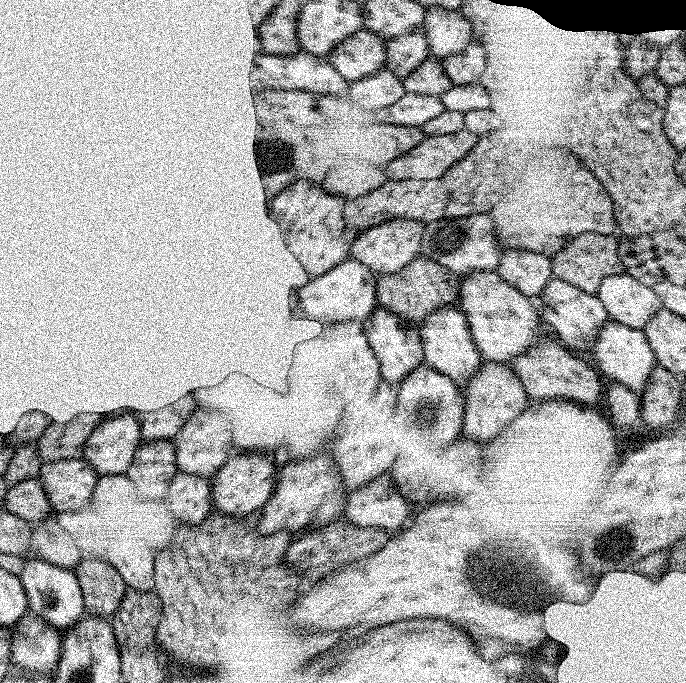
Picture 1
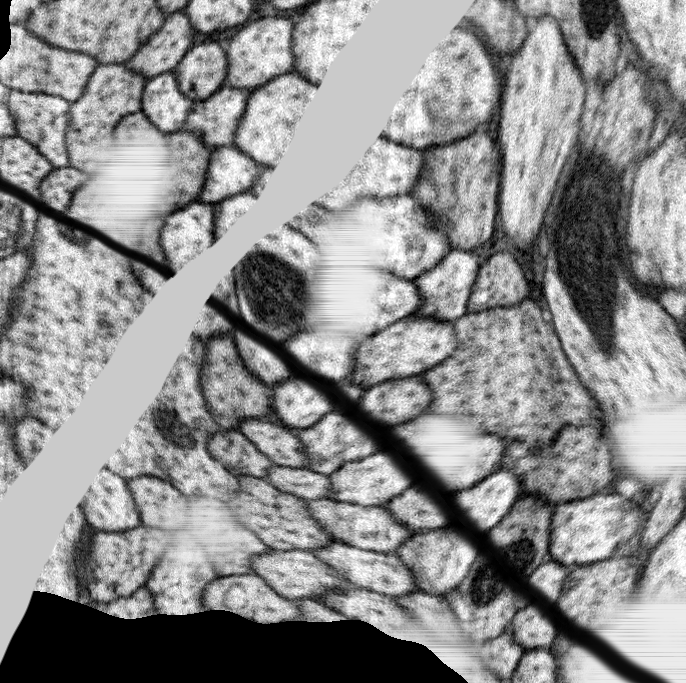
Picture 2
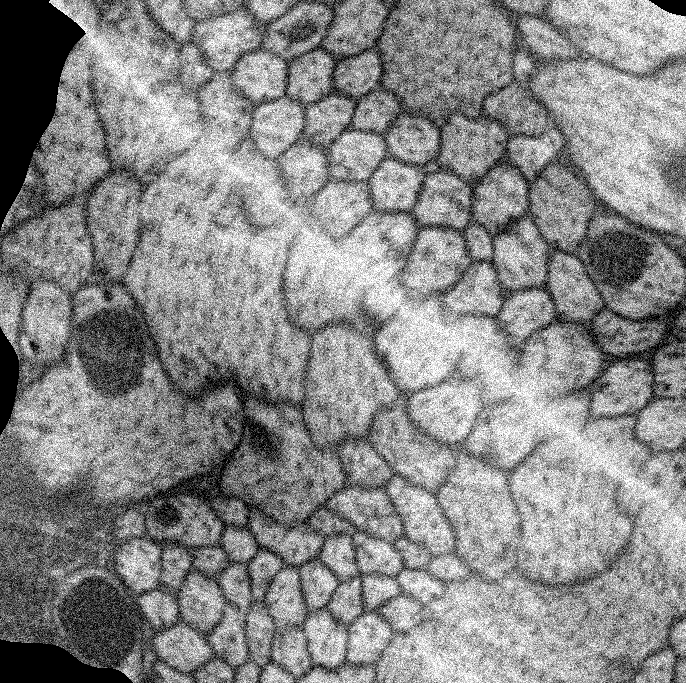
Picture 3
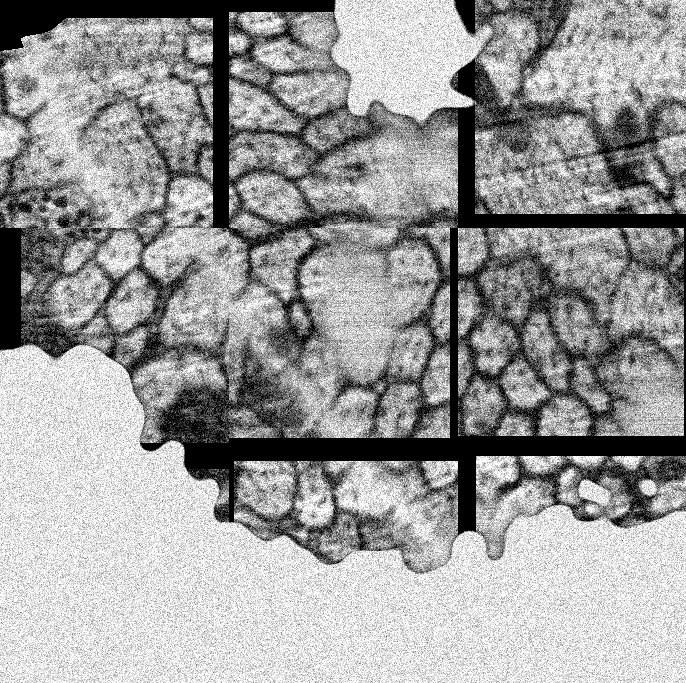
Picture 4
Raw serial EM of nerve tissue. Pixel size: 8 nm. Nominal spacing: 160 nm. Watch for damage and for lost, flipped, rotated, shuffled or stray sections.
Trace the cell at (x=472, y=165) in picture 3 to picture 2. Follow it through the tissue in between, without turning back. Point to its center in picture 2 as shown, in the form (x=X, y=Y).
(x=413, y=348)

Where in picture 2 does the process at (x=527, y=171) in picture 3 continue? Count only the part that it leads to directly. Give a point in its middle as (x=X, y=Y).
(x=449, y=287)

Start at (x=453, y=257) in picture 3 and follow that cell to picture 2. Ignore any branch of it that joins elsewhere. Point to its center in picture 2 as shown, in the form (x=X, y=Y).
(x=273, y=271)

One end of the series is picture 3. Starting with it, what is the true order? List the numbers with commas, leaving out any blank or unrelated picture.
3, 1, 4, 2

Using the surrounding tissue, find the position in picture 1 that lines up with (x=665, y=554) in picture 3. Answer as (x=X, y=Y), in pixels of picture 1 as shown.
(x=651, y=228)

